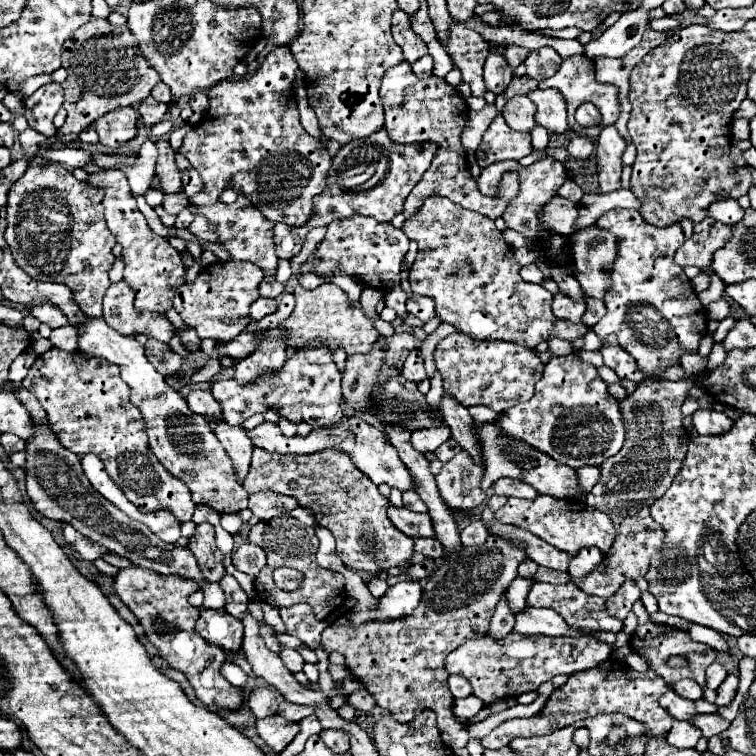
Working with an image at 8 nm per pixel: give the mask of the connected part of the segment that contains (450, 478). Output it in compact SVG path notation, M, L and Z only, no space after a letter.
M465 450L445 462L435 480L443 502L455 512L473 512L487 498L481 488L483 470Z

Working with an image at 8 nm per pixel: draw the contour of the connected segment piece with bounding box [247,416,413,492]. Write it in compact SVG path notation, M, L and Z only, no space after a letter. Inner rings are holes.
M359 416L341 418L337 424L327 426L327 428L315 428L307 436L291 436L291 438L283 436L279 426L273 424L273 422L263 422L257 428L249 430L247 434L249 434L249 438L253 440L255 446L265 448L269 452L279 452L279 454L313 454L313 452L321 452L321 450L327 450L327 448L341 450L343 454L347 454L351 458L351 462L355 464L357 470L361 470L367 478L373 480L373 484L385 482L389 486L399 488L401 492L405 492L409 488L413 490L411 476L407 474L407 468L403 466L397 450L391 446L387 436L379 428L363 422Z

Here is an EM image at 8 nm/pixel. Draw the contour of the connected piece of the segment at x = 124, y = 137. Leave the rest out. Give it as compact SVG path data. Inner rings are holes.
M125 106L103 114L99 120L95 120L93 126L99 134L101 144L109 148L117 148L119 144L131 140L137 134L137 128L135 128L137 118L139 118L137 110L131 106Z

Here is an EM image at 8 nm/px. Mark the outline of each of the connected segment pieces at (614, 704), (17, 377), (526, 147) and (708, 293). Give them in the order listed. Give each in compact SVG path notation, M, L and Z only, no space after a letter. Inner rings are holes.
M607 660L595 668L589 668L589 670L583 670L583 672L575 672L569 676L569 680L561 686L561 688L555 688L553 694L549 696L549 702L547 706L541 710L541 714L533 716L533 718L521 718L521 720L507 720L503 722L501 726L497 726L491 734L483 736L481 738L481 744L483 748L491 748L491 750L497 750L497 748L503 748L507 746L513 738L517 736L535 736L535 734L549 734L551 730L555 728L563 728L563 726L569 726L569 724L575 724L577 720L583 720L583 718L591 718L591 716L597 716L601 712L623 712L639 722L645 722L647 724L647 734L667 734L671 730L671 724L675 722L675 718L671 714L667 714L667 710L659 704L659 694L667 688L667 684L663 682L663 678L659 678L653 670L647 670L647 672L635 672L631 670L627 664L623 662L613 662L613 660Z
M31 349L25 350L27 352L22 352L11 364L9 369L9 380L13 384L21 384L21 380L27 376L29 366L35 362L37 354L31 352Z
M499 114L477 148L477 162L483 168L499 160L521 160L527 154L531 154L531 134L511 130Z
M705 268L703 272L707 272L707 276L711 276L711 284L709 284L709 288L707 288L707 290L699 292L697 296L699 296L699 300L703 302L703 306L707 306L707 304L711 304L711 302L715 302L715 300L721 300L721 298L723 298L725 284L721 282L721 278L719 278L711 268Z

